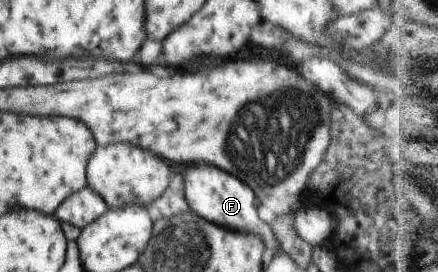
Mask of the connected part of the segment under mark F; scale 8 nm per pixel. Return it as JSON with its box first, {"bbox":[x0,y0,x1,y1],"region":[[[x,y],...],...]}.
{"bbox":[183,164,280,254],"region":[[[198,164],[189,167],[190,169],[184,173],[183,191],[187,205],[195,215],[200,215],[224,228],[245,234],[257,234],[263,240],[265,249],[274,254],[279,253],[280,244],[272,234],[269,221],[262,221],[257,215],[257,196],[250,187],[212,165]]]}

